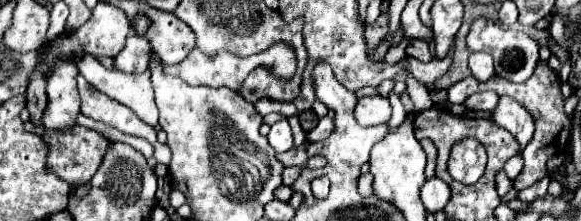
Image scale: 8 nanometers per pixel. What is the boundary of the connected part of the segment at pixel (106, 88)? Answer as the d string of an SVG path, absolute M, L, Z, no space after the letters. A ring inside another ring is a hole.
M92 55L78 57L78 69L98 91L130 107L144 123L158 125L158 109L152 94L150 71L142 75L124 75L102 67Z

